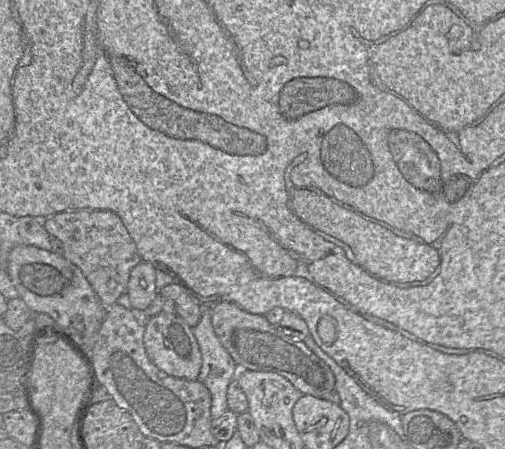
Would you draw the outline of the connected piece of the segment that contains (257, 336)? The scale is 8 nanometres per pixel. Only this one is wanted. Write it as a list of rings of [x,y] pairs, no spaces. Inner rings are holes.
[[[220,302],[210,309],[215,334],[238,369],[277,373],[303,394],[321,398],[334,390],[331,368],[315,355],[304,341],[293,340],[270,324],[265,315],[252,314],[232,302]]]

